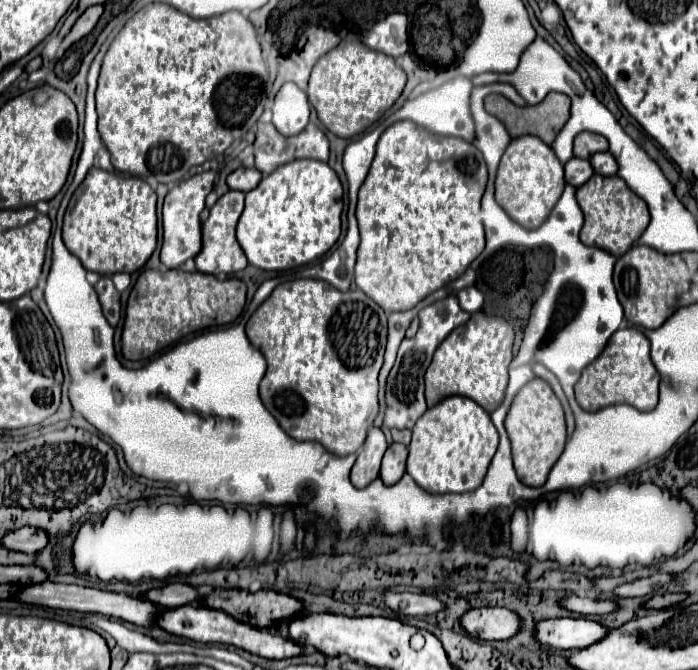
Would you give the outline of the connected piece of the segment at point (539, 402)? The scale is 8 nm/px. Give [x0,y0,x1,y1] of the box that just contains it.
[504,378,566,486]

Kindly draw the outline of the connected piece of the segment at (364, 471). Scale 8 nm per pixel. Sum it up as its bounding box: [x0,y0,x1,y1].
[352,426,388,488]

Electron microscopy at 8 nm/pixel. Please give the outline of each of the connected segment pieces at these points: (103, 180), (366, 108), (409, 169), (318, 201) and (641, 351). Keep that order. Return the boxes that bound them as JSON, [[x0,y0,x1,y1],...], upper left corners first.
[[62,168,156,274],[306,31,406,138],[354,122,486,314],[236,160,344,270],[576,328,658,412]]

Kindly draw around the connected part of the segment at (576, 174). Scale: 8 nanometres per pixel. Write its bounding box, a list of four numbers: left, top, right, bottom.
[564,158,592,186]

